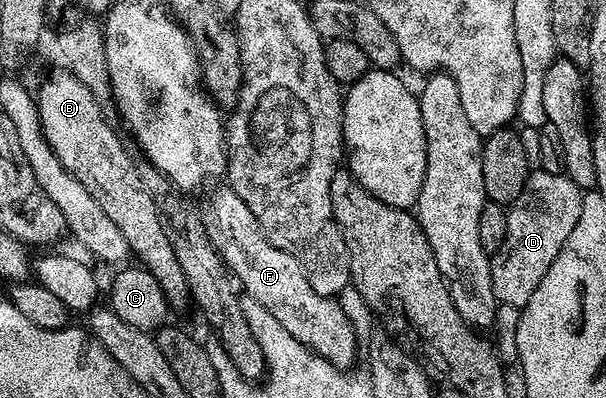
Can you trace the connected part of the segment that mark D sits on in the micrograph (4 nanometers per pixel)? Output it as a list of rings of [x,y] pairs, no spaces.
[[[532,171],[526,188],[510,205],[505,242],[491,260],[491,285],[500,305],[508,304],[519,310],[529,302],[541,278],[545,278],[545,270],[549,270],[553,258],[557,258],[561,246],[565,246],[565,238],[569,238],[573,226],[577,226],[583,192],[566,174],[558,175]]]

